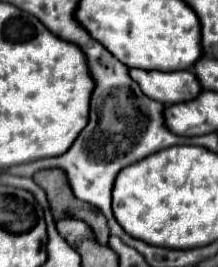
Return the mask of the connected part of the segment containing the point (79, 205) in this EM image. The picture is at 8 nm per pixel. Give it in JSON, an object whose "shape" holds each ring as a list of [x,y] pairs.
{"shape":[[[42,169],[32,179],[46,191],[54,219],[64,219],[64,217],[82,219],[84,223],[90,225],[92,233],[98,237],[98,243],[108,245],[106,217],[94,205],[74,197],[62,169]]]}

